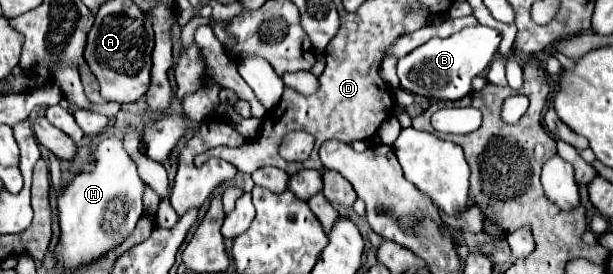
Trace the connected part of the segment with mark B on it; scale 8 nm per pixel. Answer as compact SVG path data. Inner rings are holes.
M486 25L466 27L446 39L434 37L420 49L408 53L408 57L398 59L400 87L428 99L458 101L472 91L472 79L488 69L488 65L494 59L494 53L498 51L500 41L502 41L500 31Z

